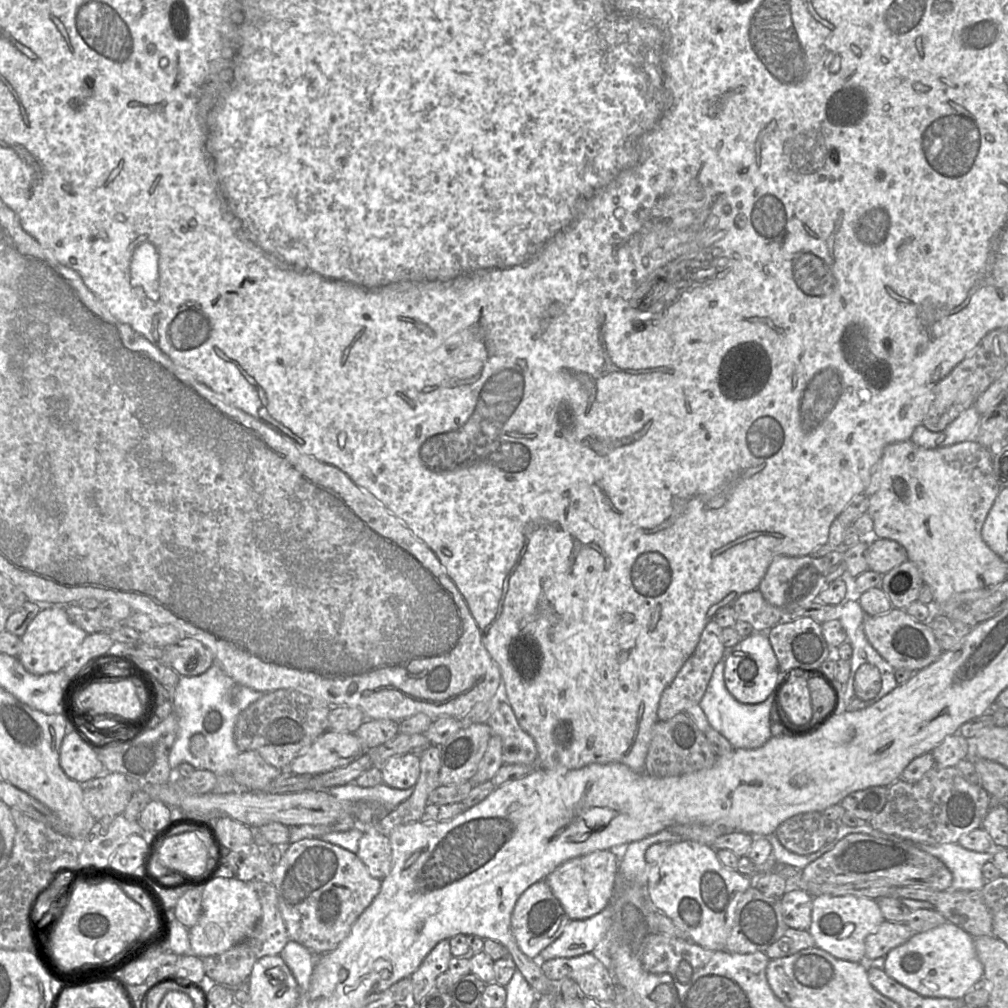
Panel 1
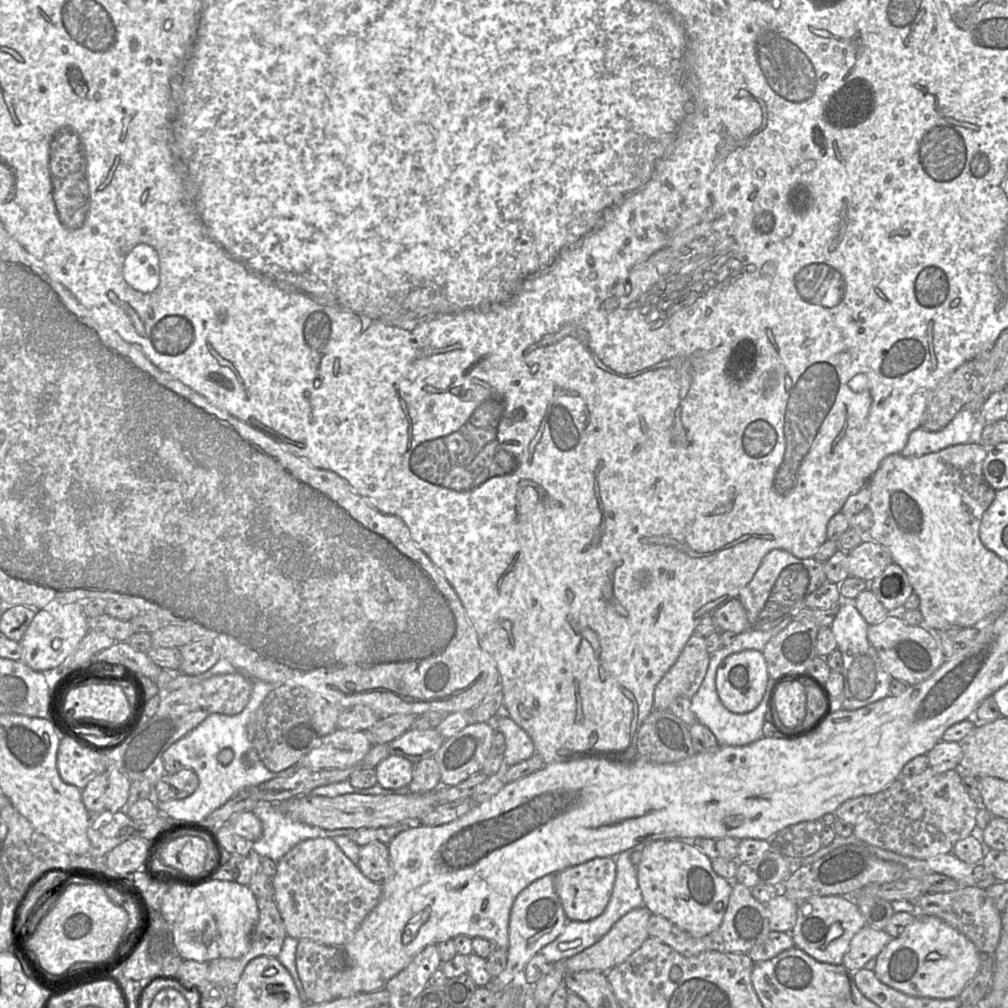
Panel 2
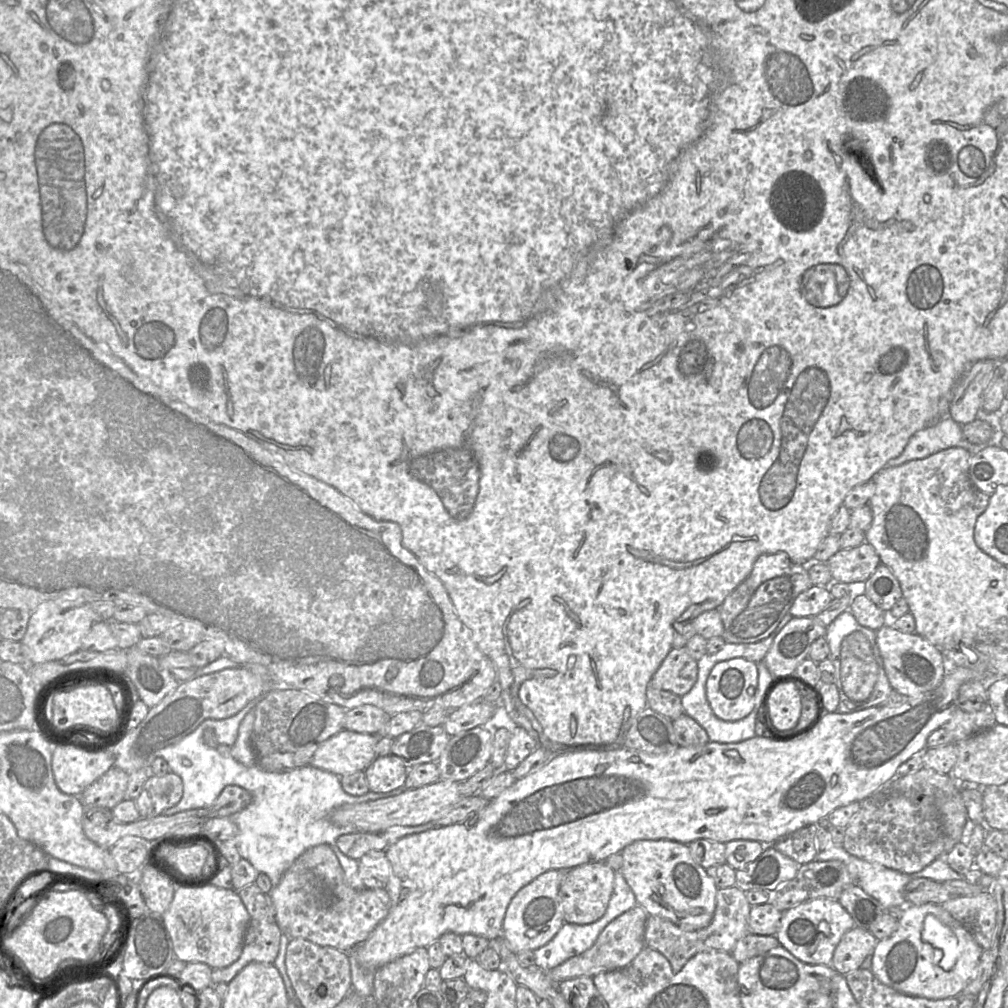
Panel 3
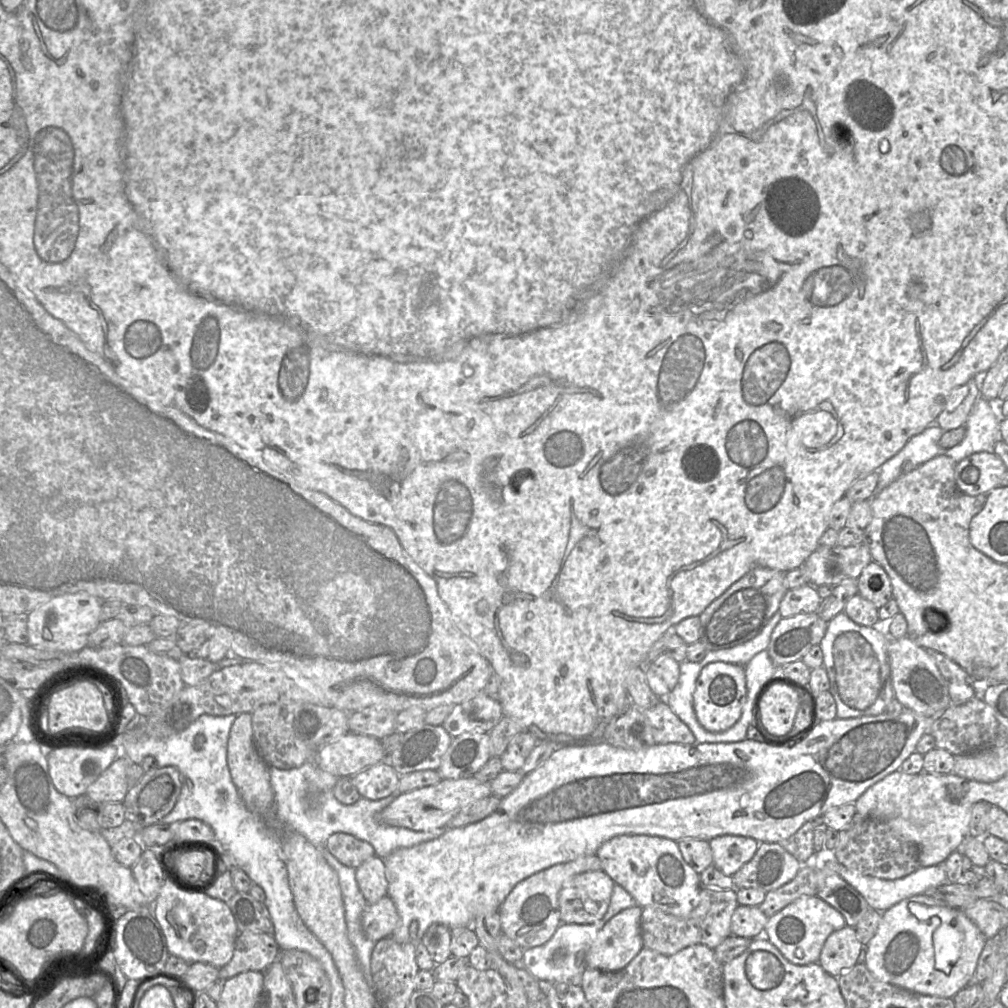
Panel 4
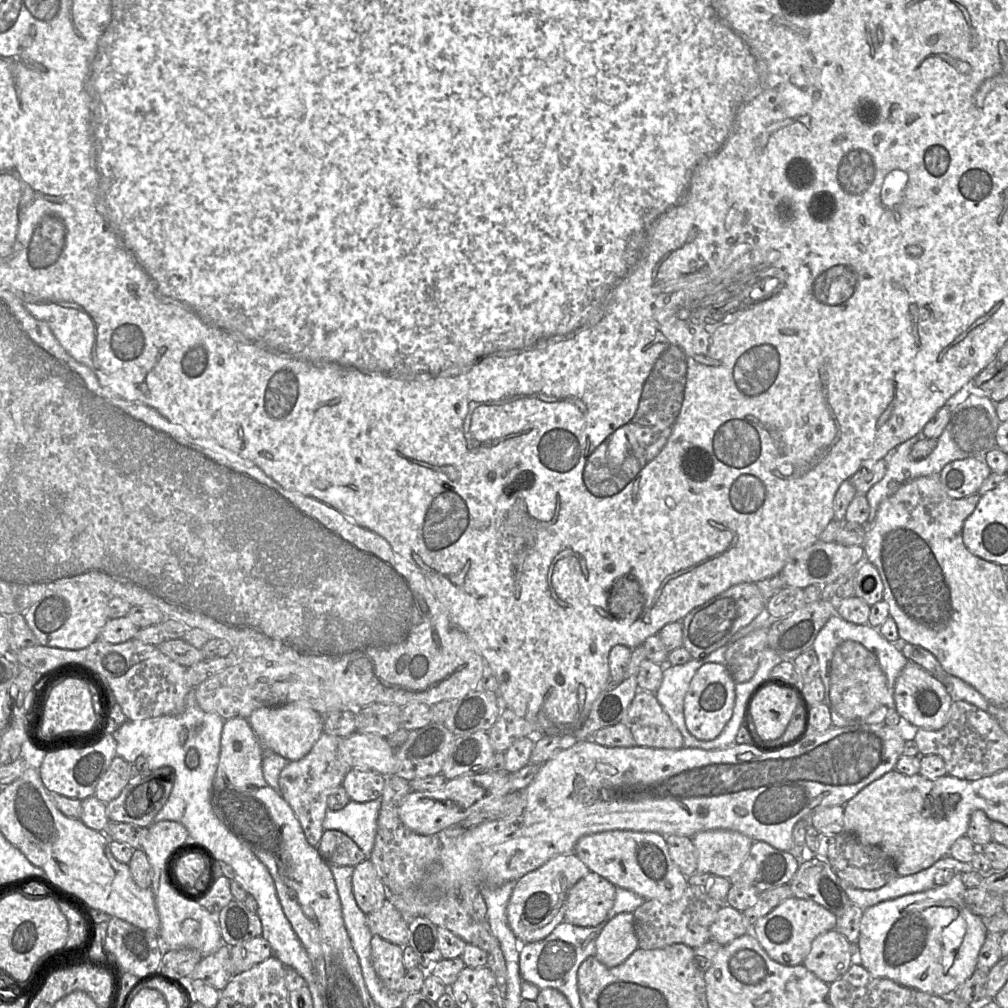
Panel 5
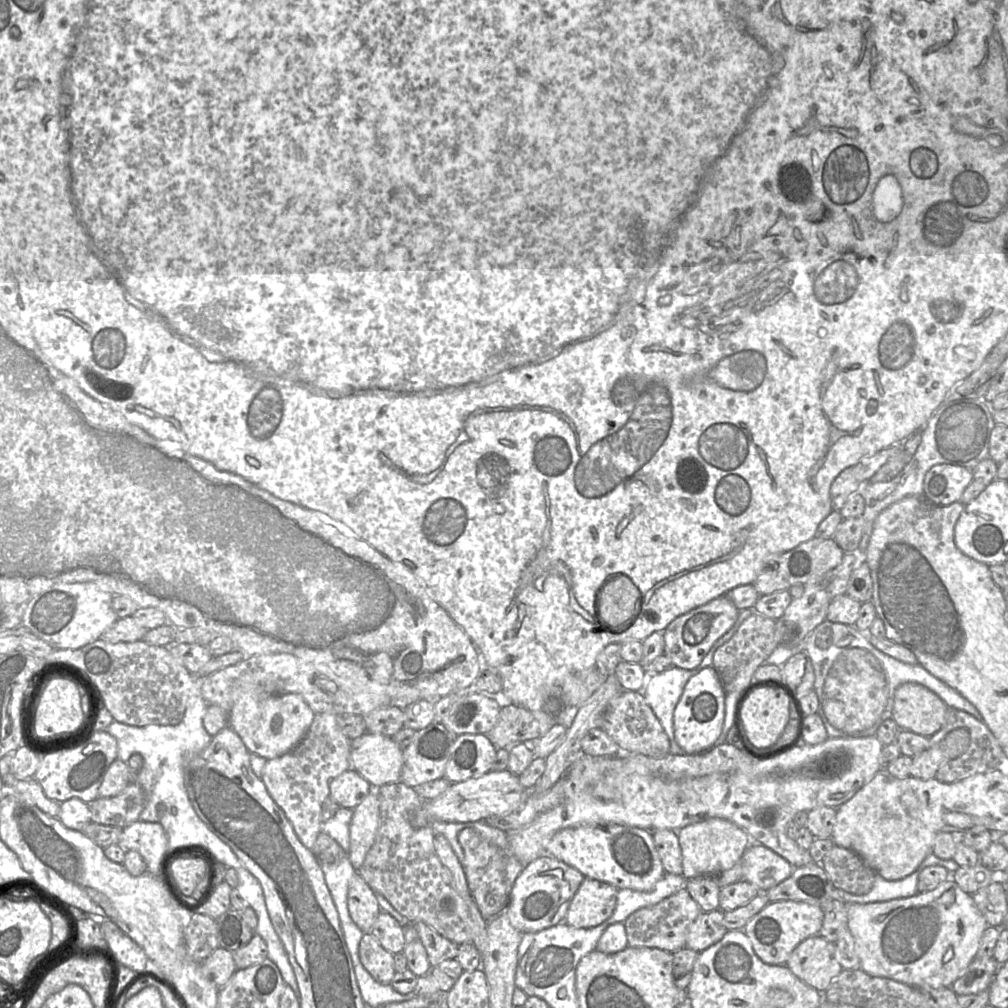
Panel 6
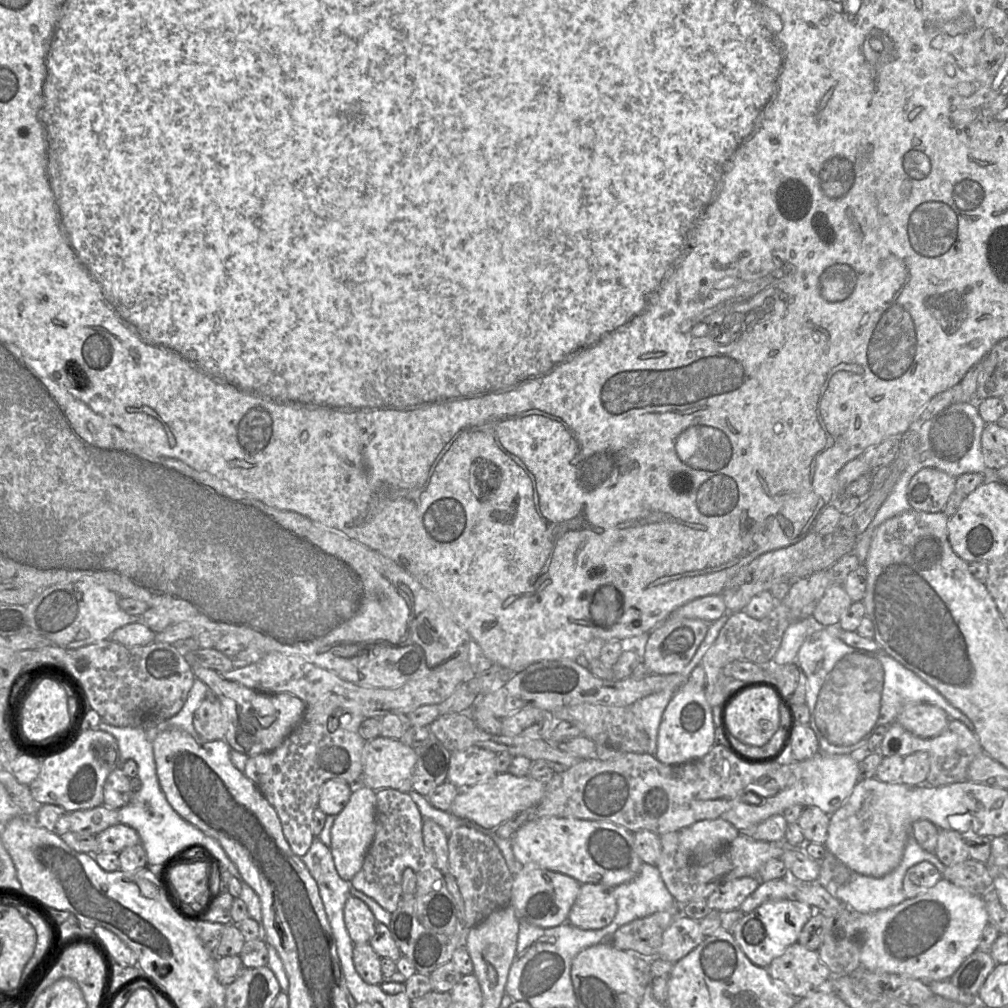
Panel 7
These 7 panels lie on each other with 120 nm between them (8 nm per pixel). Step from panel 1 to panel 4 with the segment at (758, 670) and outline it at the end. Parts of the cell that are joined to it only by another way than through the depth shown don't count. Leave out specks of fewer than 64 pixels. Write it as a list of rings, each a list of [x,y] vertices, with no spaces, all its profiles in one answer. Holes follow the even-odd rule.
[[[712,662],[700,672],[693,692],[693,709],[699,724],[709,732],[723,732],[740,718],[746,702],[745,668],[741,665]]]

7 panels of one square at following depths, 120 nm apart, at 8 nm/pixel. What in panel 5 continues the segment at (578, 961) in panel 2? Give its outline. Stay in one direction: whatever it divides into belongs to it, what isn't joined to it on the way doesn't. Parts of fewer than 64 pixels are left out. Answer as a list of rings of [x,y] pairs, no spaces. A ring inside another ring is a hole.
[[[622,912],[606,923],[596,940],[594,956],[612,968],[622,964],[636,949],[638,939],[634,929],[634,915]]]

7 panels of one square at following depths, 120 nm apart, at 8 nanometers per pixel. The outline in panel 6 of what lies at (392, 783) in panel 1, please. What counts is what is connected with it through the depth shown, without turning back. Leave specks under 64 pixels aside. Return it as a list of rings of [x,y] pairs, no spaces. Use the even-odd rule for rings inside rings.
[[[350,768],[330,783],[329,797],[341,808],[354,809],[371,791],[375,791],[375,788]]]

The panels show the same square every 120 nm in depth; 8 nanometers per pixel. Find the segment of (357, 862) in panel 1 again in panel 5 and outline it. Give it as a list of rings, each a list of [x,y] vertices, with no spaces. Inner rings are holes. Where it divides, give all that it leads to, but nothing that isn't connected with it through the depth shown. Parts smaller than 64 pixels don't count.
[[[385,900],[383,906],[367,915],[368,927],[373,935],[378,935],[382,939],[405,947],[409,940],[408,923],[396,907]]]

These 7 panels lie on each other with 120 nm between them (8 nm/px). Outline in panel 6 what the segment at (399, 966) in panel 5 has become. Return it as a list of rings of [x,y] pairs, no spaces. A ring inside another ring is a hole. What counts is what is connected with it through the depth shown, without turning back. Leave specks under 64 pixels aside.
[[[364,934],[362,937],[359,958],[364,968],[377,982],[390,985],[396,973],[394,954],[385,950],[372,934]]]

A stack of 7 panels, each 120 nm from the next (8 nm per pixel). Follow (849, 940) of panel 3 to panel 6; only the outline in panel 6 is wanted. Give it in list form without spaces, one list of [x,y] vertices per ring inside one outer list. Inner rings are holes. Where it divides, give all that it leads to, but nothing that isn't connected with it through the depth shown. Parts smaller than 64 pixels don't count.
[[[815,935],[802,941],[791,953],[785,964],[799,979],[807,985],[815,988],[822,994],[843,970],[836,959],[835,943],[827,941],[825,938]]]

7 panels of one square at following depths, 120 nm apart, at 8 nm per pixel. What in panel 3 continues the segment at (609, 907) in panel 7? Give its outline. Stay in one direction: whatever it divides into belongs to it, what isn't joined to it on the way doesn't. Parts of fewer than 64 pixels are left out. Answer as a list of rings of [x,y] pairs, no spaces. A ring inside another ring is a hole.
[[[590,862],[566,871],[559,891],[564,922],[586,925],[599,920],[613,893],[614,872],[604,862]]]

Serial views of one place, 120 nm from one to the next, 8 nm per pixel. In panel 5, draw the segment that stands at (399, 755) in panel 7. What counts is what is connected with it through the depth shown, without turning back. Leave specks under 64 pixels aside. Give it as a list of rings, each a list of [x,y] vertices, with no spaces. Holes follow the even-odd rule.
[[[356,731],[340,739],[338,750],[350,768],[376,771],[385,776],[395,773],[395,750],[378,734]]]

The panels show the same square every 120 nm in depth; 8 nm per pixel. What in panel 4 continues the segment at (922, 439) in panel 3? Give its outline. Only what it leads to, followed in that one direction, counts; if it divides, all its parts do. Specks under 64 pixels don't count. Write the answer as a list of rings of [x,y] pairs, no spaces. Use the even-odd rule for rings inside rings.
[[[935,423],[919,434],[912,436],[901,450],[884,462],[878,469],[879,479],[873,495],[879,494],[885,487],[902,475],[938,455],[944,454],[954,460],[953,456],[945,453],[949,448],[939,446],[939,440],[944,432]]]

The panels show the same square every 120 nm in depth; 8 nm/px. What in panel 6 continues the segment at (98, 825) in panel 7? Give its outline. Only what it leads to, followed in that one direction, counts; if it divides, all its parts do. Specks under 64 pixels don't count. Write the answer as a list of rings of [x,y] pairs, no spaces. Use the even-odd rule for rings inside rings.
[[[130,783],[114,797],[98,797],[87,804],[93,823],[124,828],[139,820],[147,804],[147,793],[140,784]]]

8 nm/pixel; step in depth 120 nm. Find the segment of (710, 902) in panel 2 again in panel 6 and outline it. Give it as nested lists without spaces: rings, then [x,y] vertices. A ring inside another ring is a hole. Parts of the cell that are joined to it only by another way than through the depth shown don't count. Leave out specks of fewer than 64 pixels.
[[[610,824],[564,828],[550,839],[546,855],[576,868],[586,878],[608,883],[617,889],[650,891],[665,874],[652,832],[637,827]]]

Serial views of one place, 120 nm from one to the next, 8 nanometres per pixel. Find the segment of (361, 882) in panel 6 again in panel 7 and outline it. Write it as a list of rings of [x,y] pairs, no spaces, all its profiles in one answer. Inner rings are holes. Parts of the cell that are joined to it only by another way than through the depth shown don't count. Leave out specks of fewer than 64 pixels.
[[[350,895],[344,907],[344,922],[354,946],[369,943],[377,921],[367,904]]]

